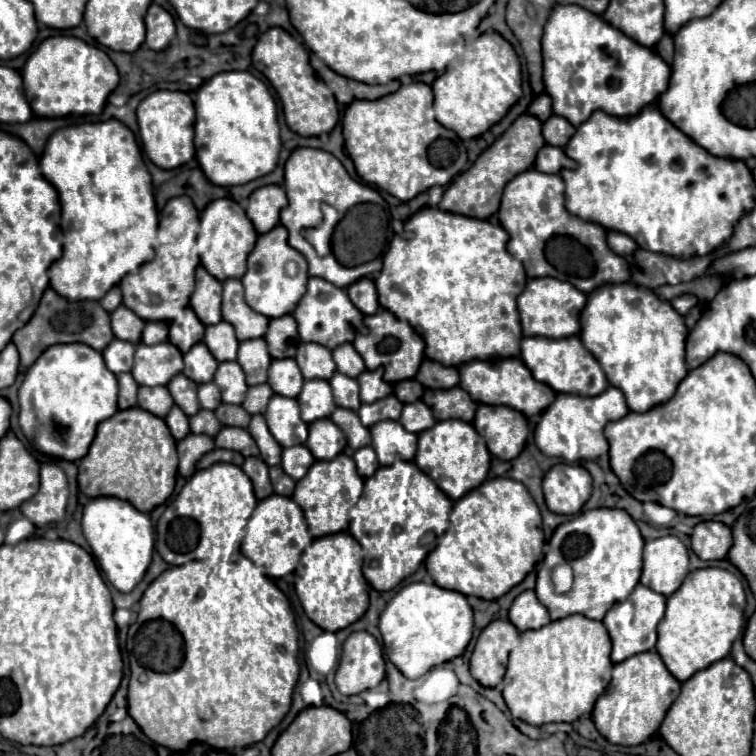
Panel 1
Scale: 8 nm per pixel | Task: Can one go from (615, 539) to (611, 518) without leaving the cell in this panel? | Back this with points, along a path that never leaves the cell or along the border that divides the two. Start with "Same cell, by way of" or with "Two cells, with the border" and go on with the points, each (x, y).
Same cell, by way of (610, 529)

